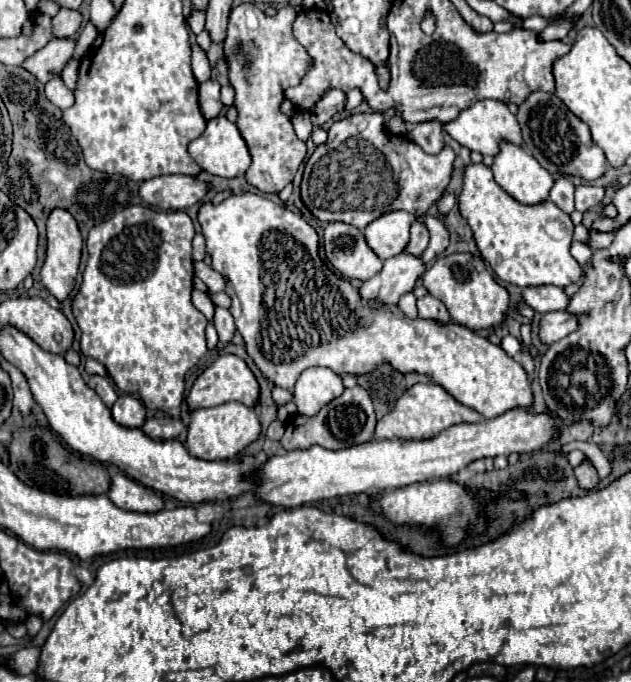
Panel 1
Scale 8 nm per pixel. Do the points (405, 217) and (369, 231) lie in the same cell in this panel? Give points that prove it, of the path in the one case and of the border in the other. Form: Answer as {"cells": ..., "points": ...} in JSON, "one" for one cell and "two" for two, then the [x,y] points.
{"cells":"one","points":[[387,227]]}

